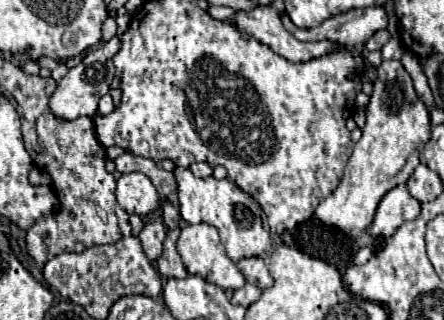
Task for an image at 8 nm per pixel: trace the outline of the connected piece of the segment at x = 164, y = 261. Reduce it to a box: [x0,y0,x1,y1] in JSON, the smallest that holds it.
[158,230,188,278]

